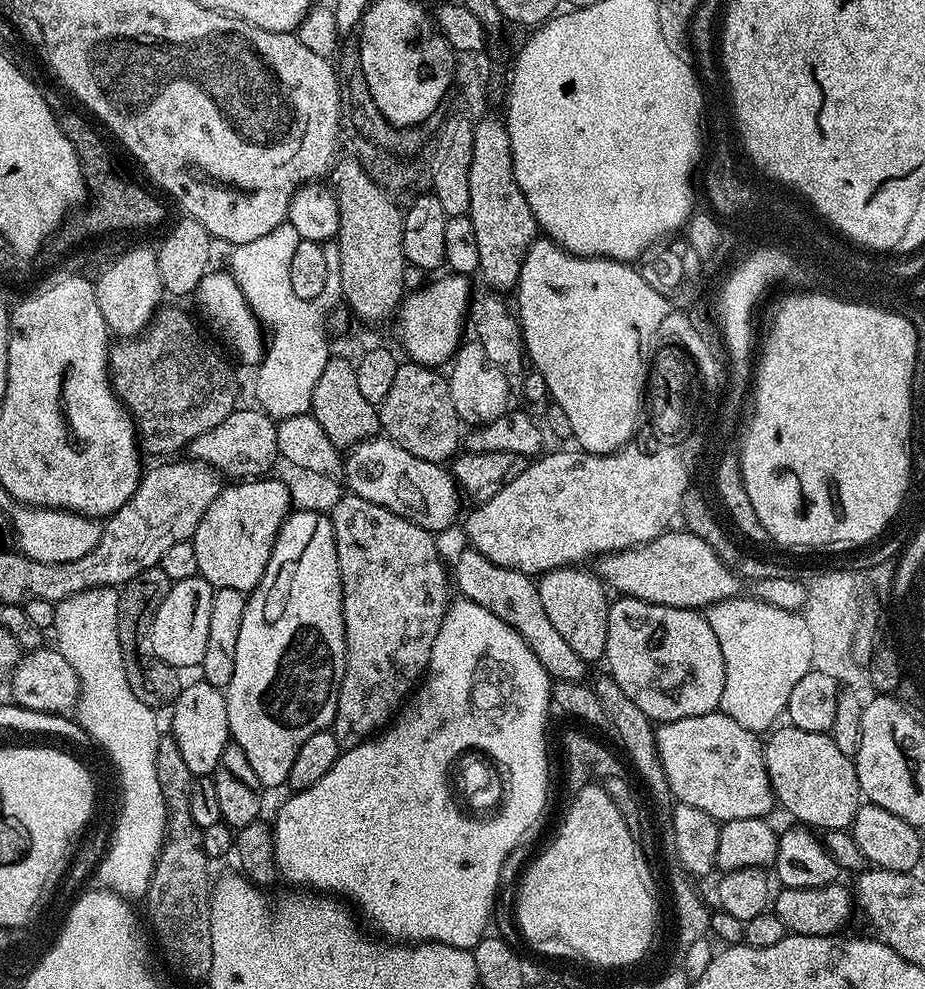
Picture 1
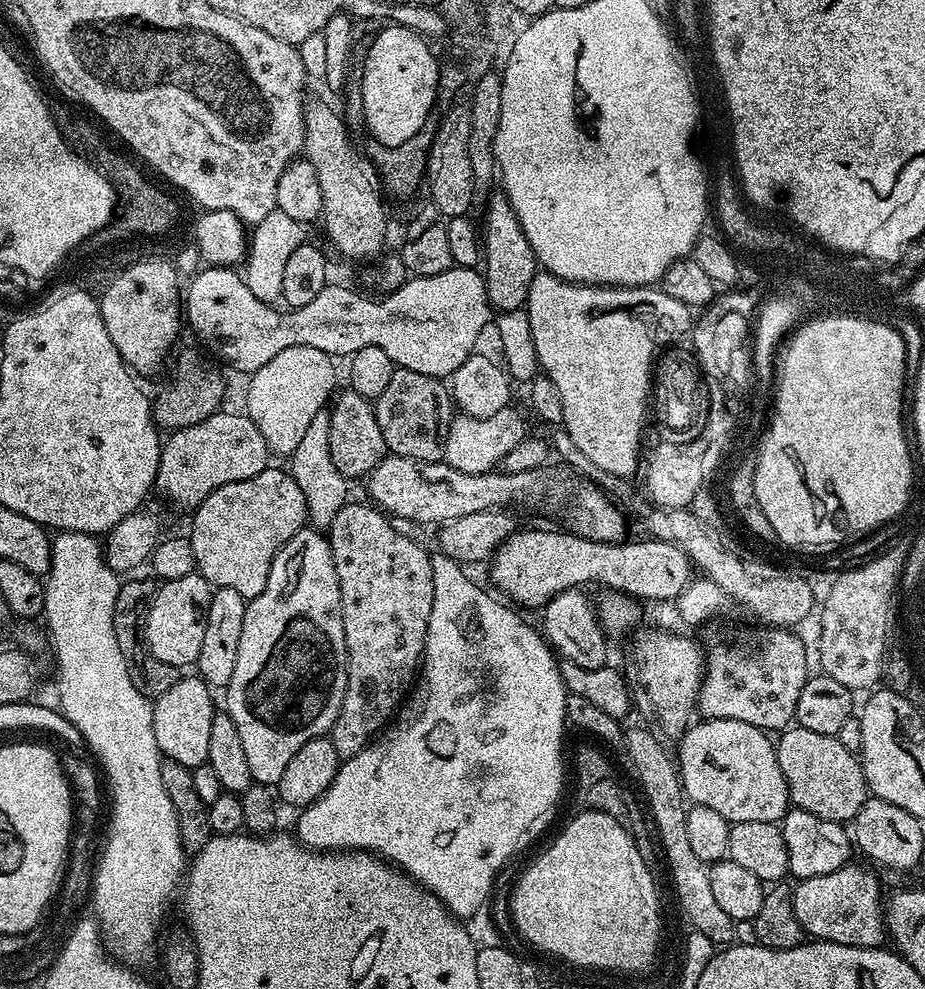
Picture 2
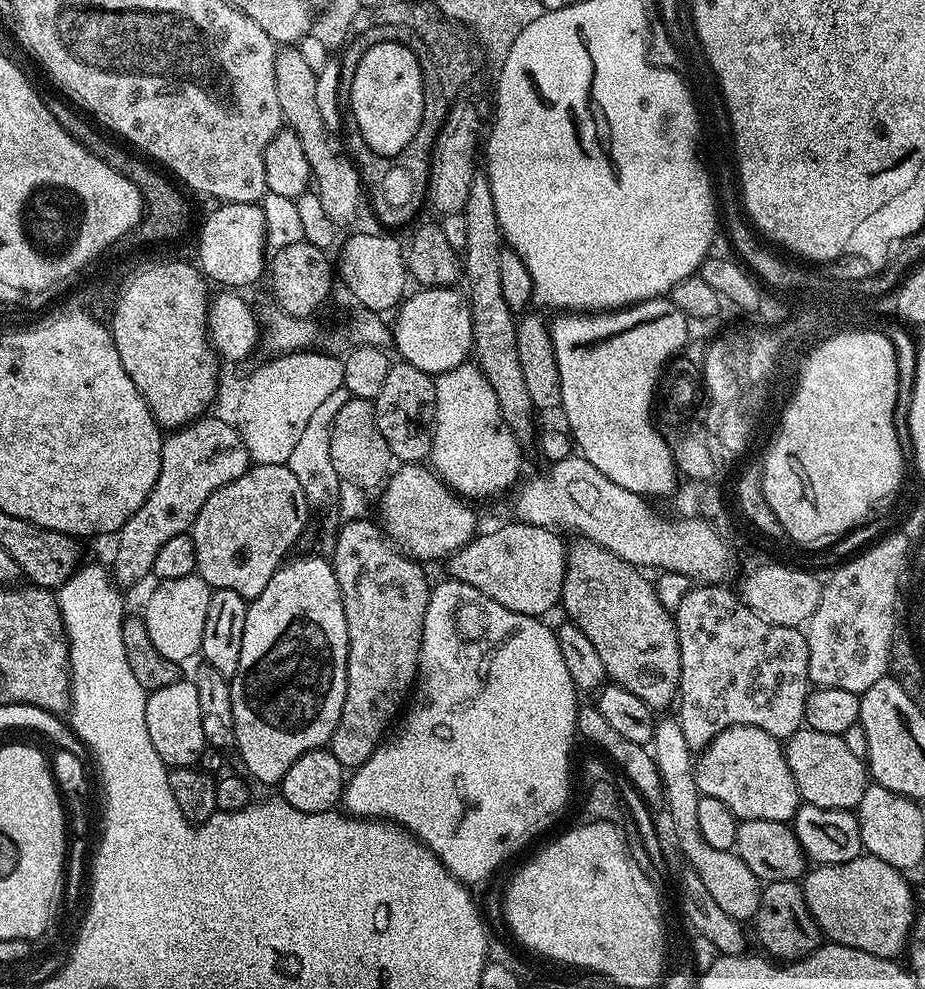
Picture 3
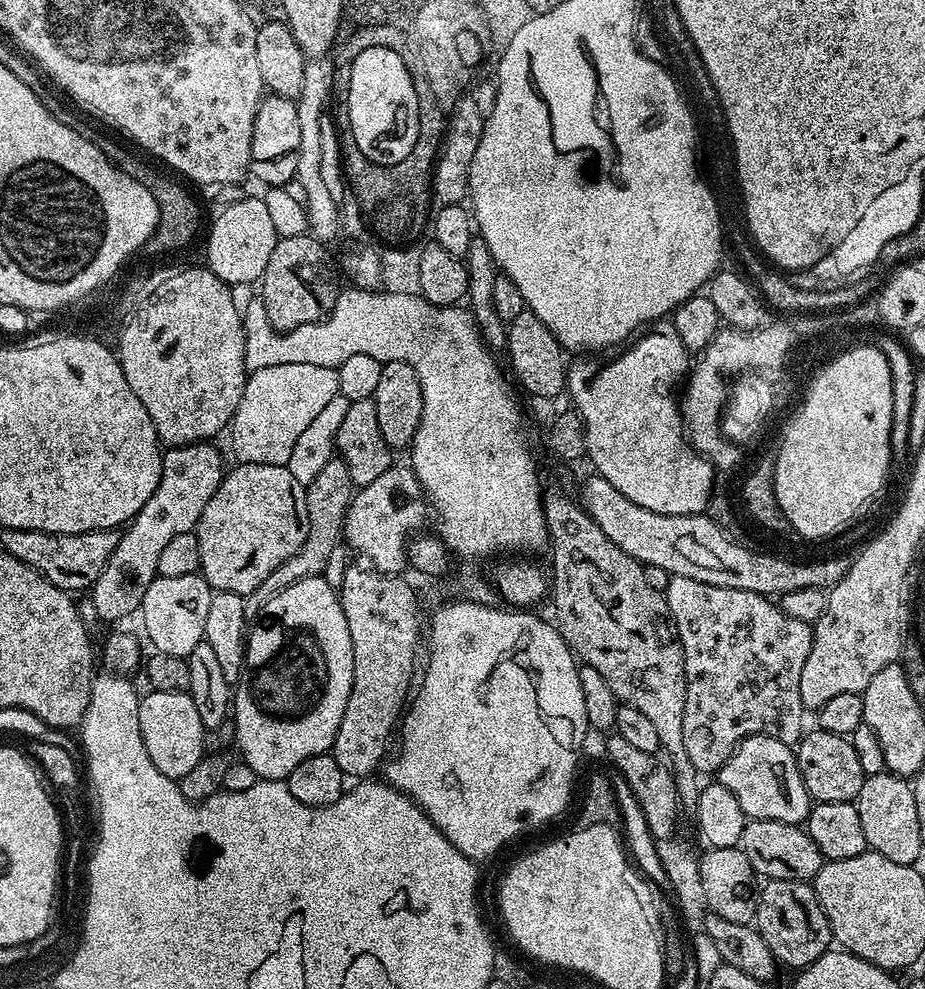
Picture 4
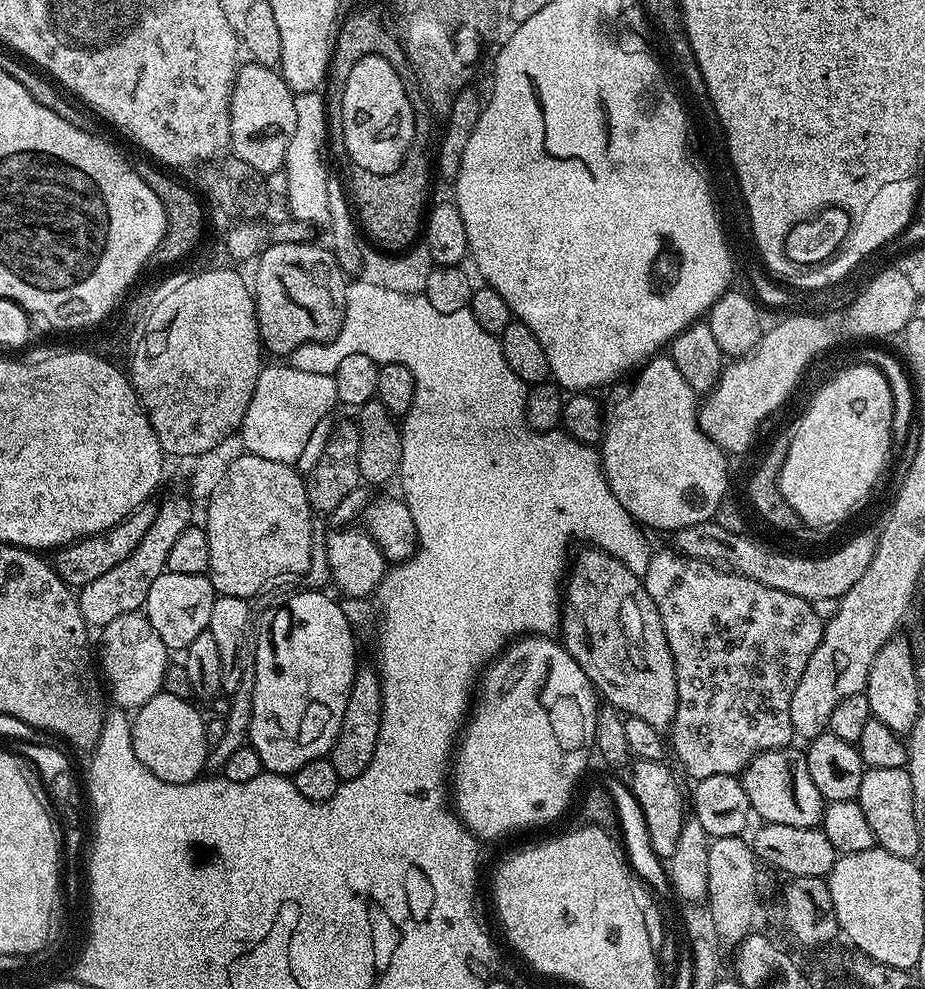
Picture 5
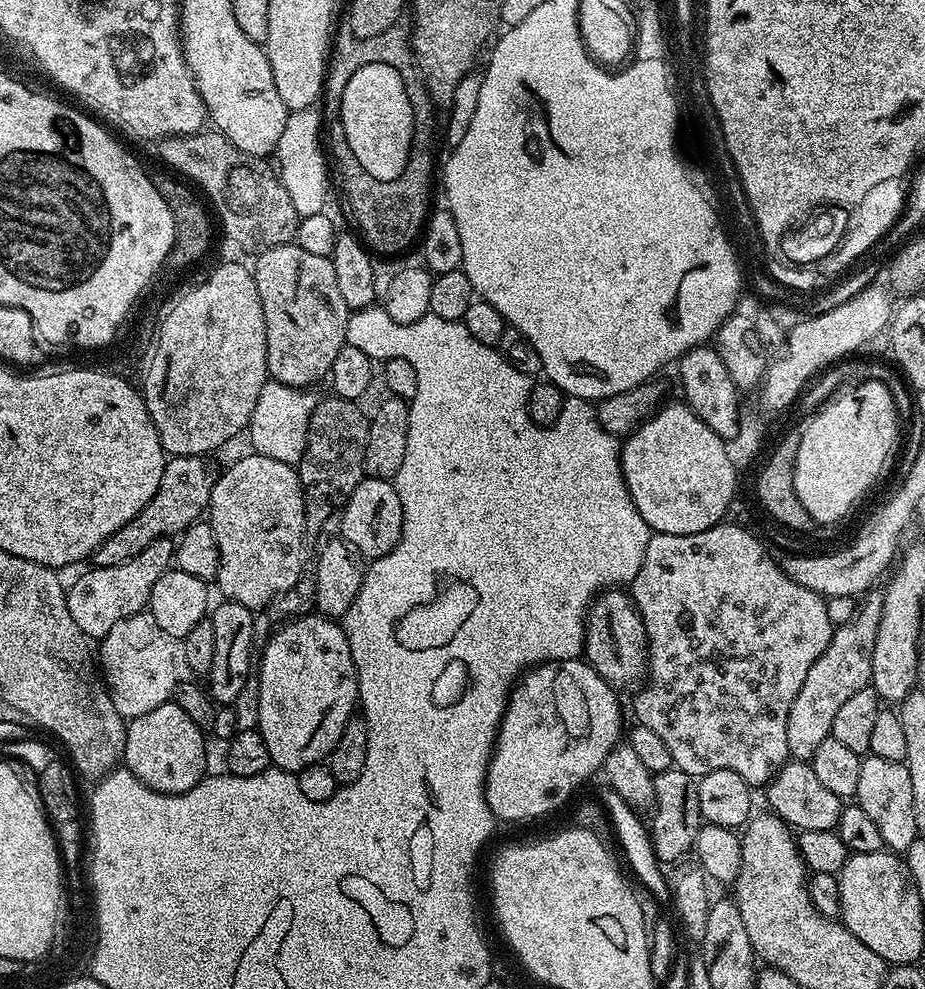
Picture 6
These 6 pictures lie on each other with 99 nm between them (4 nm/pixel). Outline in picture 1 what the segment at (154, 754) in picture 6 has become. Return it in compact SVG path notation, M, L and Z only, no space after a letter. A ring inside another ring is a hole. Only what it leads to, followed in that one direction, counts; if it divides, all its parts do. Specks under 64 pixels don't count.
M196 678L193 684L185 683L180 689L180 697L171 705L172 728L170 734L182 754L182 762L192 772L193 777L211 776L222 758L222 750L230 743L228 735L228 715L226 714L225 693L210 686L202 678Z

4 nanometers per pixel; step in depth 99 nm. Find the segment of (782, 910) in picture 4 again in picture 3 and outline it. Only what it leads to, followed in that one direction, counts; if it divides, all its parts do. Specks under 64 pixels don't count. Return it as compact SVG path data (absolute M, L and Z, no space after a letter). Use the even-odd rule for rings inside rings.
M773 880L761 887L755 924L763 951L780 962L795 962L822 944L822 933L818 922L814 922L814 914L810 914L810 906L806 906L804 889L794 880Z

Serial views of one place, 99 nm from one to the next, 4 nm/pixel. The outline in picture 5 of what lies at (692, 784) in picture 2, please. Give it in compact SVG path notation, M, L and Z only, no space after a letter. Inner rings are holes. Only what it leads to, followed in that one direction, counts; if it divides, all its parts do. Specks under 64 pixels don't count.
M796 746L775 748L769 752L760 752L745 766L739 777L740 784L746 790L753 813L766 824L782 826L817 827L824 818L824 796L818 794L814 778L810 778L810 766Z

